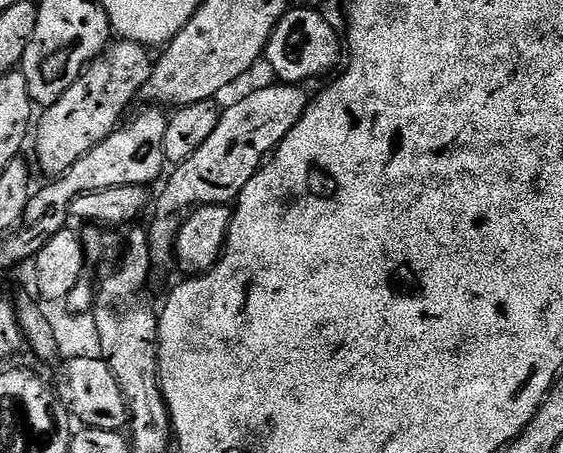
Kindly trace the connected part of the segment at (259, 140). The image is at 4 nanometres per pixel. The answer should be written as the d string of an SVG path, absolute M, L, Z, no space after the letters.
M273 84L267 89L258 89L248 94L243 101L227 109L223 108L216 123L216 131L212 131L212 136L200 146L200 151L196 151L192 159L173 166L172 172L165 178L166 186L159 197L157 194L153 206L154 218L148 228L150 260L155 266L174 261L174 241L187 214L199 205L229 206L237 202L240 191L248 187L248 179L258 173L270 154L288 135L288 131L292 131L292 127L296 127L304 115L306 106L312 100L311 94L306 94L302 85Z

